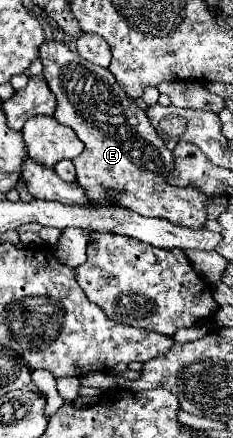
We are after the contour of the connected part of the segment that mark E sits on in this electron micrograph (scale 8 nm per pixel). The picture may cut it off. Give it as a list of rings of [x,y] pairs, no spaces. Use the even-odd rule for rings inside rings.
[[[57,41],[39,45],[43,77],[57,99],[55,119],[71,127],[85,143],[85,151],[73,159],[77,183],[91,201],[113,203],[143,217],[161,217],[189,229],[201,229],[207,213],[205,203],[212,196],[191,187],[171,187],[165,179],[173,167],[173,155],[151,127],[145,111],[123,95],[111,71],[93,65]]]

